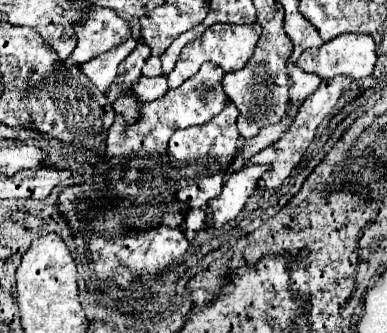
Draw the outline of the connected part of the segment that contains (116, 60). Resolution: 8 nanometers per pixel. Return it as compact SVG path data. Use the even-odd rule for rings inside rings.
M128 38L128 42L124 42L120 48L114 48L112 52L106 52L104 56L96 56L96 60L92 60L88 64L82 64L82 72L102 94L108 94L108 90L116 78L118 64L132 52L134 46L136 46L134 38Z

